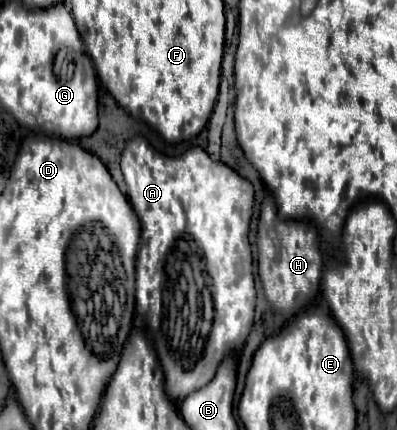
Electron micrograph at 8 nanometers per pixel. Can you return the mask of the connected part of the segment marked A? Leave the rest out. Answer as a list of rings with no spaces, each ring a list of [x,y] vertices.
[[[143,136],[127,142],[121,154],[121,170],[127,184],[127,198],[141,222],[137,310],[145,320],[147,332],[151,330],[165,370],[167,394],[175,402],[181,402],[187,394],[211,382],[227,352],[241,352],[253,322],[253,258],[247,240],[253,212],[253,184],[227,164],[213,160],[201,146],[189,148],[181,156],[167,156],[157,152]]]

